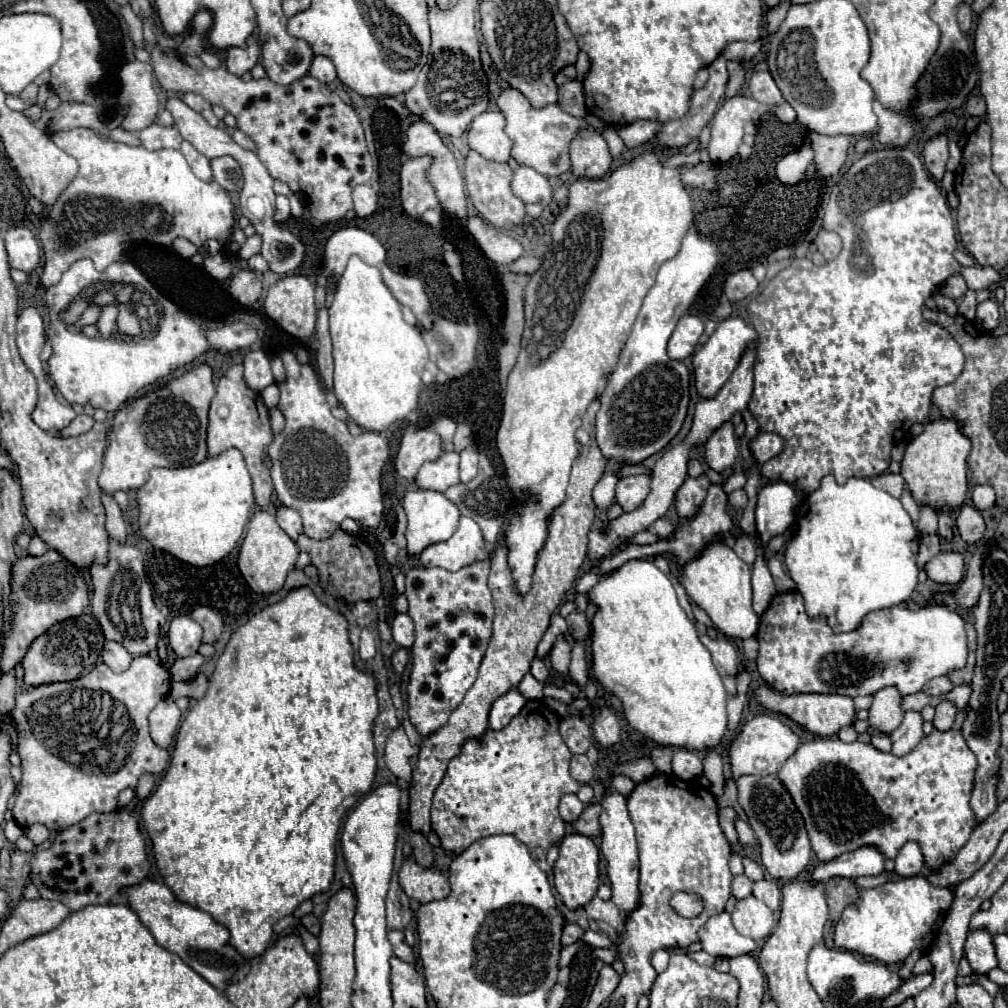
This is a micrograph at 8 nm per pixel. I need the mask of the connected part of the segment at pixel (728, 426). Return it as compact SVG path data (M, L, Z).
M725 422L705 442L705 458L713 470L721 472L725 468L731 468L735 456L737 456L737 442L733 422Z

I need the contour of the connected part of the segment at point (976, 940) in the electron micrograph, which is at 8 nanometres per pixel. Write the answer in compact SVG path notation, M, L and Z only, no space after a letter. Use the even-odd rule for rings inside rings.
M975 930L967 936L965 944L965 956L973 968L975 974L987 974L997 966L997 956L995 956L995 946L993 938L985 930Z

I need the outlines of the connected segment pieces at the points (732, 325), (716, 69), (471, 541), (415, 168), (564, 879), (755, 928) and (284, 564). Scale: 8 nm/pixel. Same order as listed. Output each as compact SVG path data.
M727 318L721 320L717 330L709 336L709 340L695 352L693 356L693 376L695 376L695 388L701 398L711 398L719 392L719 388L729 380L731 372L739 364L747 344L751 340L757 340L757 332L751 324L747 324L741 318Z
M719 56L707 70L709 70L709 82L705 84L705 88L695 90L691 98L691 110L683 118L663 124L663 132L655 136L657 150L665 150L665 148L675 150L687 146L691 140L699 136L701 128L711 122L717 106L723 100L727 78L729 78L725 68L725 58Z
M461 516L461 524L457 532L445 542L429 544L419 554L419 560L425 568L439 566L449 572L455 572L463 566L473 564L475 560L483 560L487 556L483 548L485 548L485 540L481 528L471 518Z
M429 156L407 160L399 174L399 178L401 178L401 206L407 214L411 214L415 218L419 218L429 208L439 206L435 190L425 176L425 170L429 168L429 164L431 164Z
M567 834L559 844L559 858L553 868L555 872L555 888L561 894L567 908L575 910L591 902L591 898L597 894L599 888L599 848L595 846L593 838L583 834Z
M747 896L739 900L733 910L735 930L757 942L767 938L773 932L773 924L775 924L773 912L763 902L759 902L755 896Z
M257 510L249 520L247 534L243 538L243 544L239 550L239 560L237 560L237 566L243 574L243 578L247 580L249 588L257 594L271 594L271 592L281 590L285 584L287 572L295 568L297 556L299 556L297 544L285 534L285 530L281 530L275 516L265 510Z

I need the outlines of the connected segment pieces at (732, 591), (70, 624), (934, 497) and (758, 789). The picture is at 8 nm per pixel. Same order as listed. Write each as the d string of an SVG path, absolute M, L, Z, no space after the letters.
M715 540L703 548L699 558L679 568L679 582L691 602L705 610L715 628L727 638L751 638L757 634L759 616L751 608L751 566L745 564L727 544Z
M81 614L77 618L53 624L45 634L31 642L25 658L21 660L25 668L25 684L41 686L49 682L69 682L85 676L91 672L91 668L95 668L95 662L99 662L103 642L103 630L99 628L99 622L93 614Z
M935 420L929 422L905 450L901 462L901 476L919 506L931 506L935 510L959 508L967 494L967 454L971 442L961 434L961 424L955 420Z
M777 774L771 776L741 776L737 780L737 800L743 808L749 826L753 828L759 846L761 846L761 860L767 872L773 878L781 880L793 880L803 870L807 870L811 862L811 844L807 838L805 822L799 810L795 808L795 802L791 800L791 794L787 788L783 788L783 782Z

